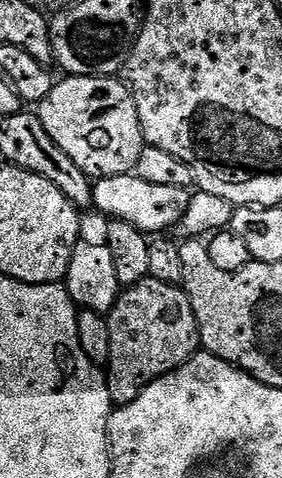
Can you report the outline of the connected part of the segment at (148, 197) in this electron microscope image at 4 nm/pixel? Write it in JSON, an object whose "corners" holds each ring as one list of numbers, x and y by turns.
{"corners":[[134,174,126,176,104,176,96,179,93,184,93,198,95,199,94,211,104,212,111,220,129,222,129,226,137,226,137,230,148,234,163,234,166,228,174,229,185,218,185,212,189,210,189,202,192,193,185,188,177,186,156,186,153,182,145,182]]}

